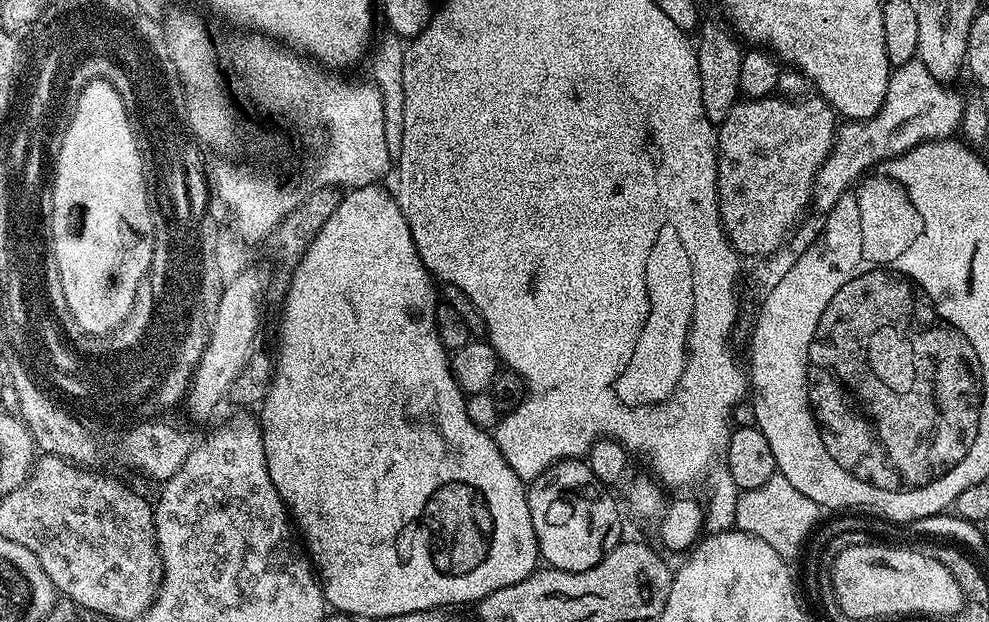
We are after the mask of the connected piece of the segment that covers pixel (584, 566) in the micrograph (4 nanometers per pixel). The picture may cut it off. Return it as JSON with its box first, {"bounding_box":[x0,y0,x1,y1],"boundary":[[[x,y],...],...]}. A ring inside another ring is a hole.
{"bounding_box":[527,458,620,572],"boundary":[[[580,458],[559,460],[527,485],[530,518],[538,538],[541,561],[563,572],[590,570],[604,557],[608,536],[616,532],[620,512],[609,489]]]}

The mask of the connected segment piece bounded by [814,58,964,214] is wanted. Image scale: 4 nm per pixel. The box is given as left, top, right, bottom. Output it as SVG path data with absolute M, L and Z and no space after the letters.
M919 58L893 67L878 114L869 120L849 120L839 125L830 154L816 175L814 208L821 214L831 212L838 198L877 164L893 160L927 140L949 139L959 129L963 113L964 96L936 80Z

